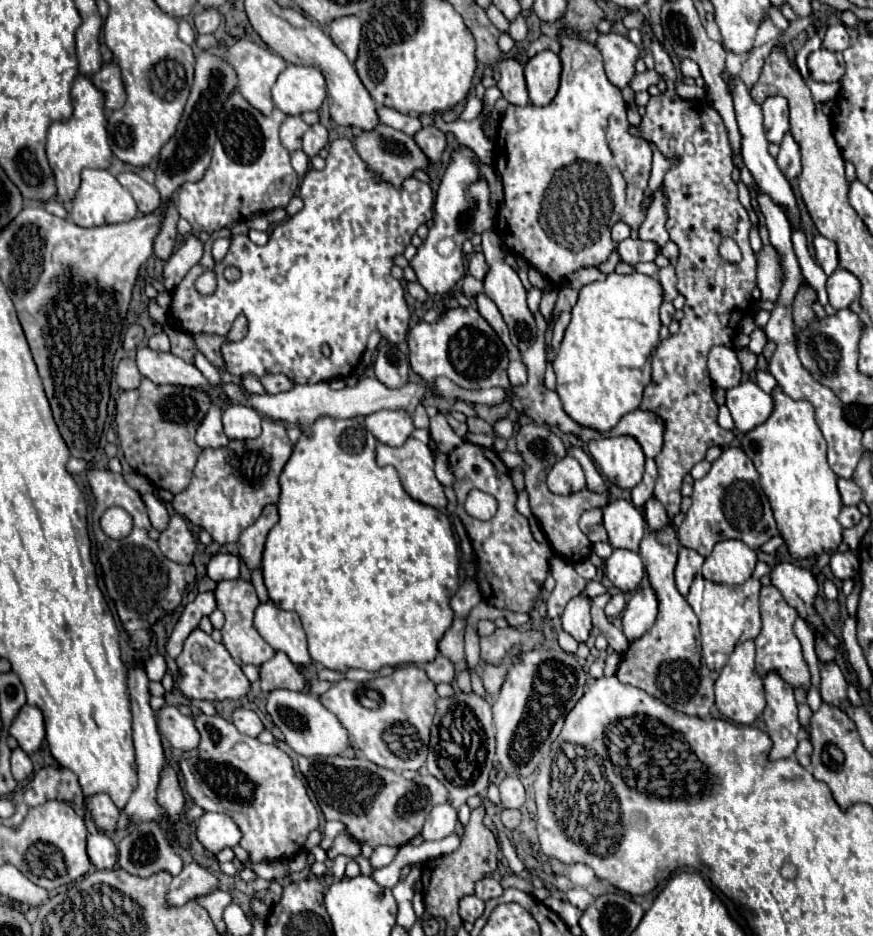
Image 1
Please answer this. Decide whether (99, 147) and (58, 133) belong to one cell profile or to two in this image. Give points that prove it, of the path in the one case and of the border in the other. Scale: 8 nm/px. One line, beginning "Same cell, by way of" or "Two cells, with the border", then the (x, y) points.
Same cell, by way of (78, 142)

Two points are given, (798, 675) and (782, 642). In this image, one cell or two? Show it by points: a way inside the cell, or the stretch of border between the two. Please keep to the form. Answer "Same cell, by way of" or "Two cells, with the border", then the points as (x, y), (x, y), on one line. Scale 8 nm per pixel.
Same cell, by way of (794, 658)

